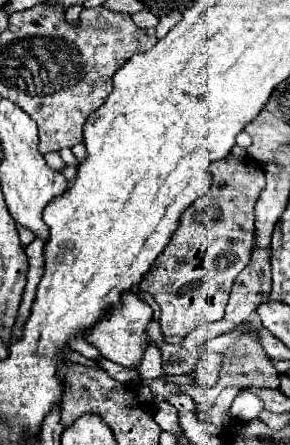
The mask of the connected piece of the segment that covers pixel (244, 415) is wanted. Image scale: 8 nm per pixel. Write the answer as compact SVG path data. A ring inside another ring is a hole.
M242 389L230 407L230 415L236 419L254 419L262 411L266 411L262 397L258 397L258 393L250 389Z

